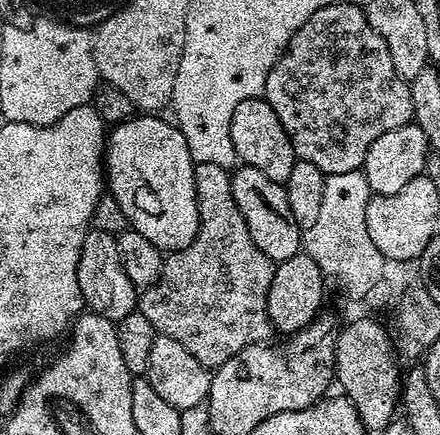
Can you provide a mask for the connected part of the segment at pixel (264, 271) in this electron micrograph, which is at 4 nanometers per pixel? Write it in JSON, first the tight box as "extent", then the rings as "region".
{"extent":[137,163,276,367],"region":[[[217,163],[196,165],[195,190],[199,212],[197,235],[187,249],[178,249],[176,253],[164,256],[159,277],[138,294],[137,309],[145,315],[145,319],[149,319],[149,323],[153,323],[156,334],[177,339],[177,343],[181,343],[193,359],[208,367],[217,367],[225,363],[225,359],[233,359],[233,355],[245,347],[272,340],[267,296],[269,283],[273,283],[276,262],[271,261],[269,255],[257,247],[257,243],[253,243],[253,235],[249,235],[249,227],[245,227],[245,215],[241,215],[237,199],[233,199],[228,169],[217,167]]]}

